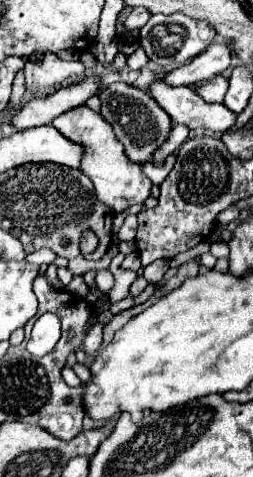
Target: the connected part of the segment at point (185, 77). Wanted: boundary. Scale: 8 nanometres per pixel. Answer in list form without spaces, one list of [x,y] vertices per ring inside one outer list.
[[[213,43],[207,47],[195,61],[173,69],[167,75],[169,85],[193,85],[199,81],[207,81],[215,75],[221,75],[231,65],[231,49],[225,43]]]

